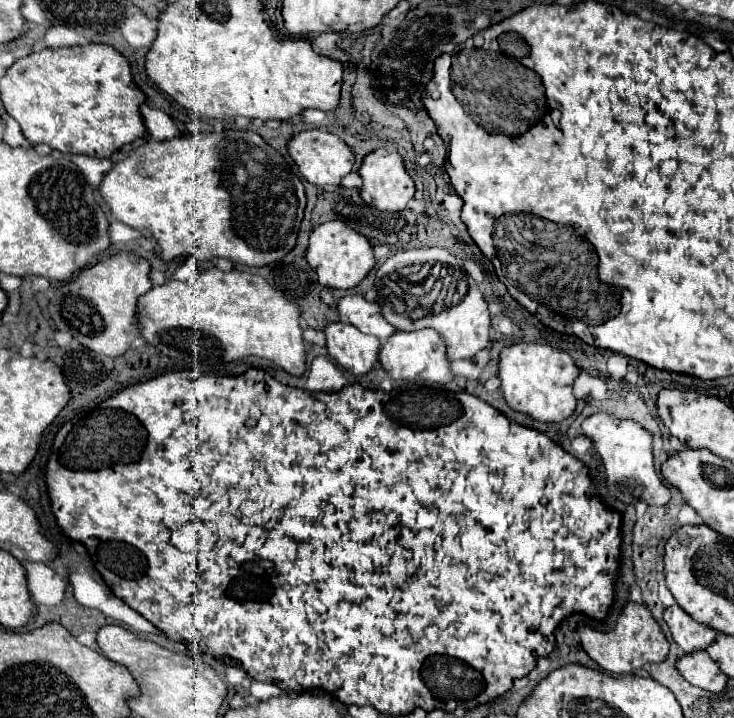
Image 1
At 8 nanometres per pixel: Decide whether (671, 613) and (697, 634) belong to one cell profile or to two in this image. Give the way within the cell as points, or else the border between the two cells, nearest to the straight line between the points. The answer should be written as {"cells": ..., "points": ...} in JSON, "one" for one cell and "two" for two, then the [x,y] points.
{"cells":"one","points":[[686,626]]}

